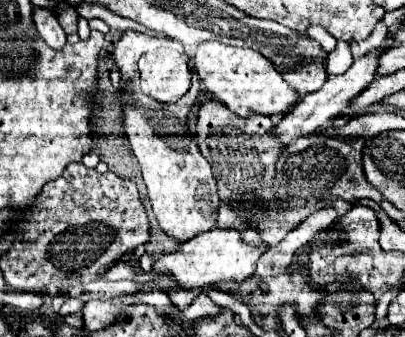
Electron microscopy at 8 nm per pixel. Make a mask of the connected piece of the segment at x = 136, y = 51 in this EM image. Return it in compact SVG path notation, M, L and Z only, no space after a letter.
M125 32L121 36L121 40L115 44L115 54L113 54L121 74L129 74L137 70L137 60L151 48L151 42L159 42L159 40L137 32Z

